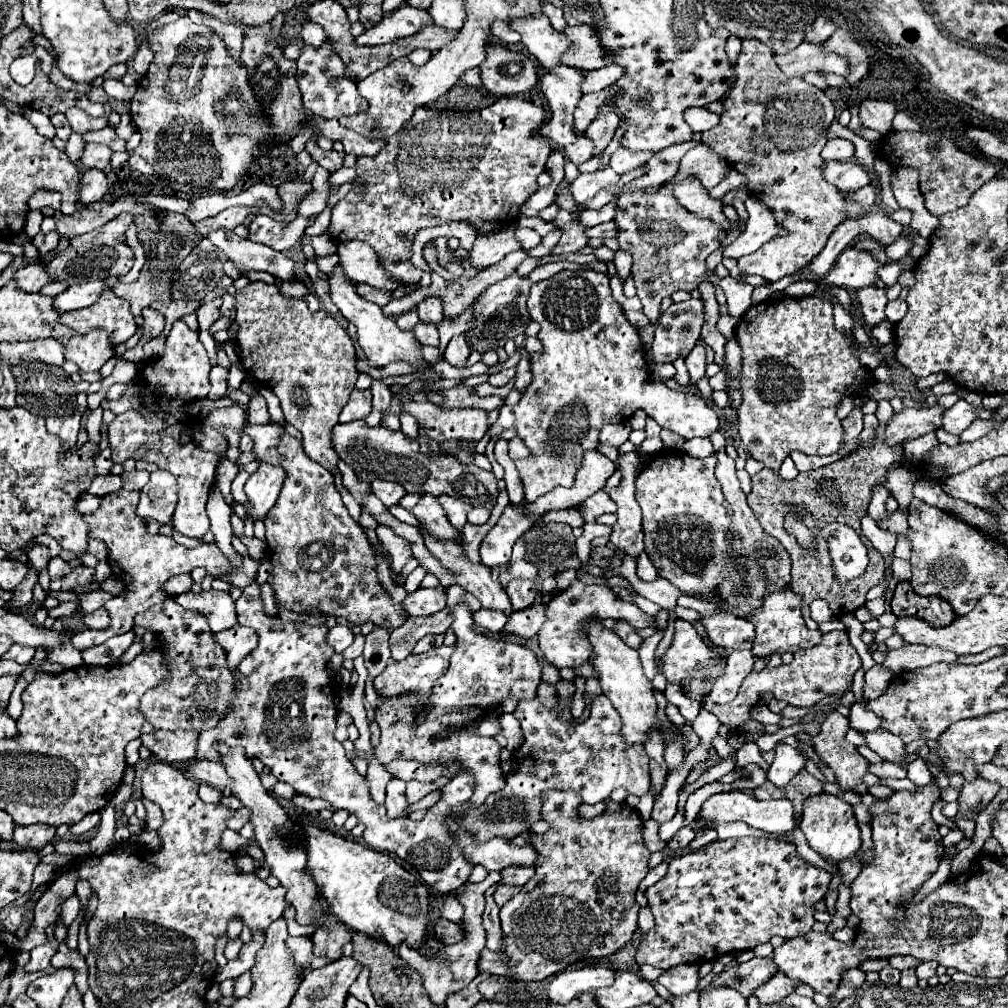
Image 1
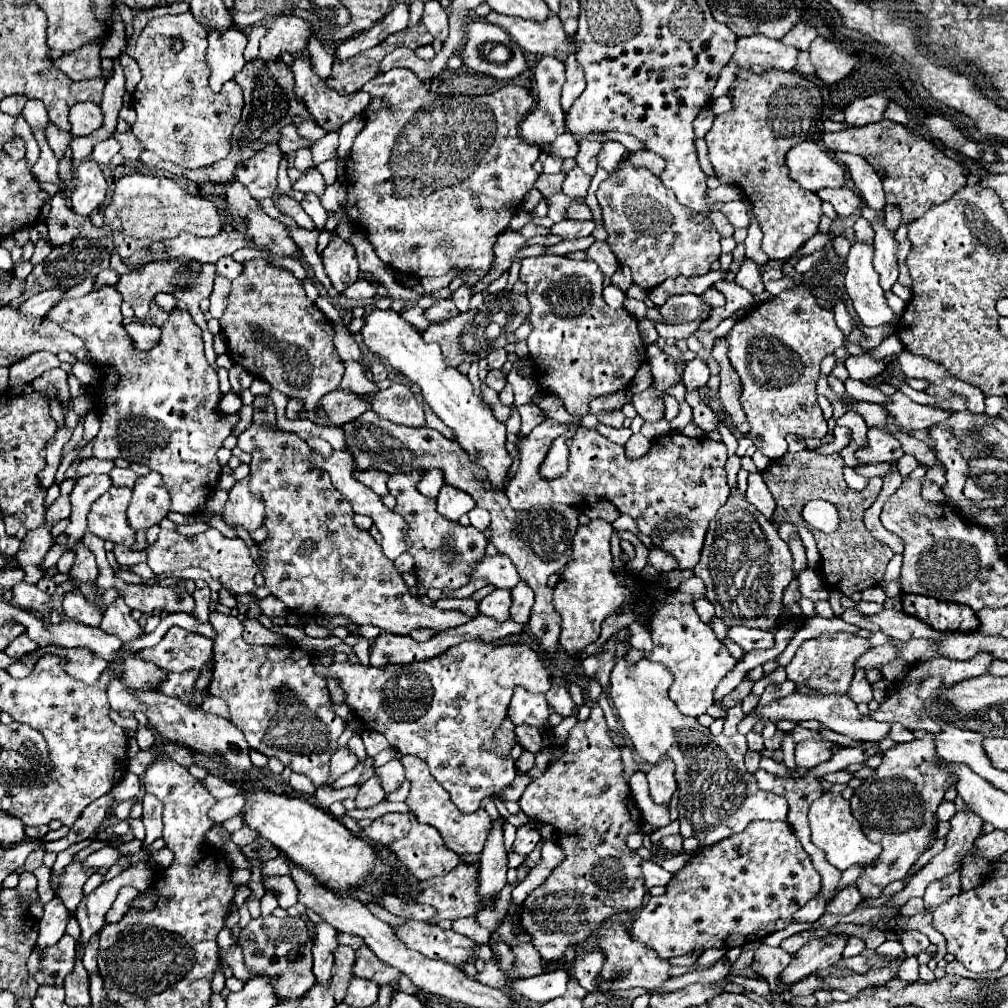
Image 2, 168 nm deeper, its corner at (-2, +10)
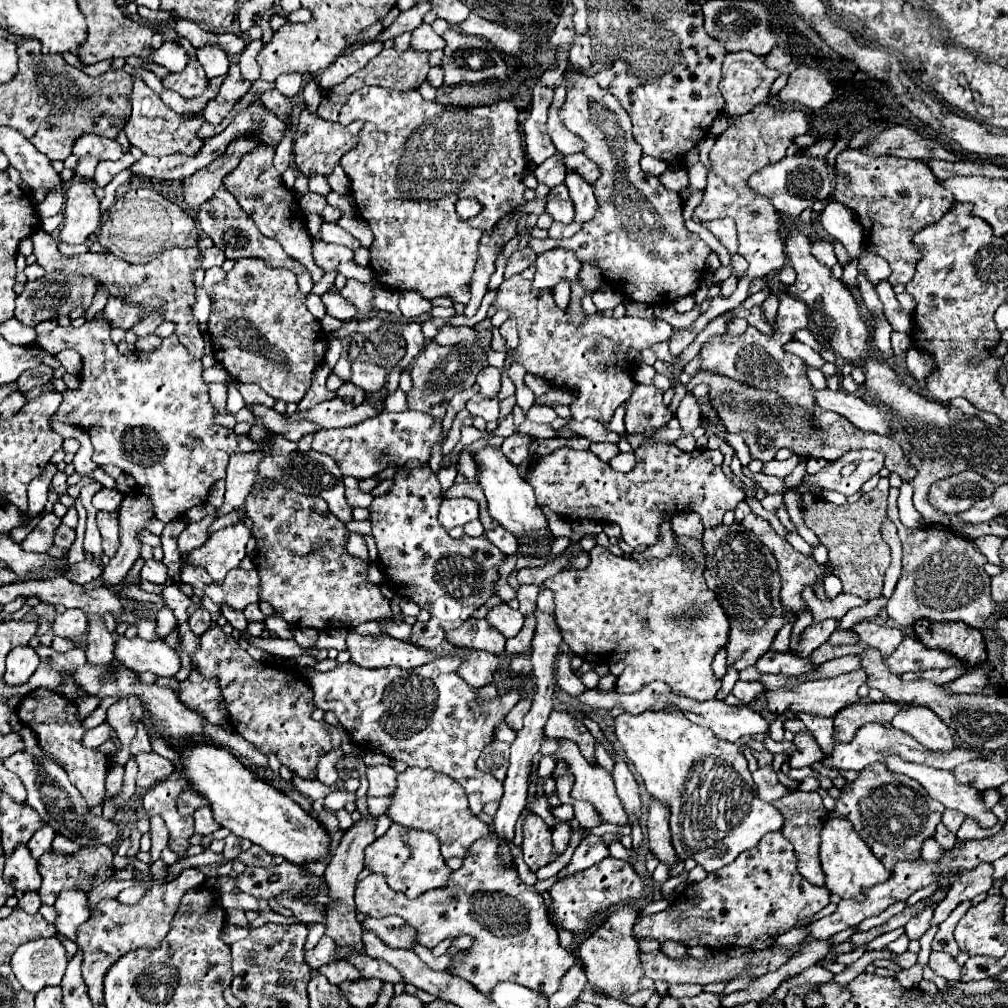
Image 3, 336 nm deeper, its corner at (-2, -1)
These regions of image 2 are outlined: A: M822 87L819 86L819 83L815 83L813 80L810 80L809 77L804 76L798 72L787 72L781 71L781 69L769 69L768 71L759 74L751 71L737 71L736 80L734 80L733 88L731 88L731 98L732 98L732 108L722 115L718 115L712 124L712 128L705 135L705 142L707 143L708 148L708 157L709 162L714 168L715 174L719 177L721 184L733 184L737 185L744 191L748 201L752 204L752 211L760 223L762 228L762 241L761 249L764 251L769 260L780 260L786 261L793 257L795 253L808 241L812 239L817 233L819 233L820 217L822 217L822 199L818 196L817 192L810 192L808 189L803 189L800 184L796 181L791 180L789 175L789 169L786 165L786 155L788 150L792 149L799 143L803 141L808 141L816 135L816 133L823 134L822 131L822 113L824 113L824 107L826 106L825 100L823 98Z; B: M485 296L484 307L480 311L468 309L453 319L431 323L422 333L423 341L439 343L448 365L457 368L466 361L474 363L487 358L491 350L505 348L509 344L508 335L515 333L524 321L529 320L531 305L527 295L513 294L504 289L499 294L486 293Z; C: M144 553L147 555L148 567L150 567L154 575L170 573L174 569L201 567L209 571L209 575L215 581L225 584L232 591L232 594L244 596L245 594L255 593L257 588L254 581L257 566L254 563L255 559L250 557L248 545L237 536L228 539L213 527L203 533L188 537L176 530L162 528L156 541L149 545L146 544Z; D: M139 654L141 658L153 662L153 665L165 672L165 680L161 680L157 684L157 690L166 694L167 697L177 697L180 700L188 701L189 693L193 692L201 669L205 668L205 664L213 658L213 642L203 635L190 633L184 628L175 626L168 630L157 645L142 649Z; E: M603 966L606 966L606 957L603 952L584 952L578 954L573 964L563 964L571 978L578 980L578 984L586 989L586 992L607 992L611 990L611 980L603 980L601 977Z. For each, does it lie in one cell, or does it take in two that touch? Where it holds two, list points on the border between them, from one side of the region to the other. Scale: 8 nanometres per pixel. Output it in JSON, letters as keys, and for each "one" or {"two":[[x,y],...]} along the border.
{"A":"one","B":"one","C":"one","D":"one","E":"one"}

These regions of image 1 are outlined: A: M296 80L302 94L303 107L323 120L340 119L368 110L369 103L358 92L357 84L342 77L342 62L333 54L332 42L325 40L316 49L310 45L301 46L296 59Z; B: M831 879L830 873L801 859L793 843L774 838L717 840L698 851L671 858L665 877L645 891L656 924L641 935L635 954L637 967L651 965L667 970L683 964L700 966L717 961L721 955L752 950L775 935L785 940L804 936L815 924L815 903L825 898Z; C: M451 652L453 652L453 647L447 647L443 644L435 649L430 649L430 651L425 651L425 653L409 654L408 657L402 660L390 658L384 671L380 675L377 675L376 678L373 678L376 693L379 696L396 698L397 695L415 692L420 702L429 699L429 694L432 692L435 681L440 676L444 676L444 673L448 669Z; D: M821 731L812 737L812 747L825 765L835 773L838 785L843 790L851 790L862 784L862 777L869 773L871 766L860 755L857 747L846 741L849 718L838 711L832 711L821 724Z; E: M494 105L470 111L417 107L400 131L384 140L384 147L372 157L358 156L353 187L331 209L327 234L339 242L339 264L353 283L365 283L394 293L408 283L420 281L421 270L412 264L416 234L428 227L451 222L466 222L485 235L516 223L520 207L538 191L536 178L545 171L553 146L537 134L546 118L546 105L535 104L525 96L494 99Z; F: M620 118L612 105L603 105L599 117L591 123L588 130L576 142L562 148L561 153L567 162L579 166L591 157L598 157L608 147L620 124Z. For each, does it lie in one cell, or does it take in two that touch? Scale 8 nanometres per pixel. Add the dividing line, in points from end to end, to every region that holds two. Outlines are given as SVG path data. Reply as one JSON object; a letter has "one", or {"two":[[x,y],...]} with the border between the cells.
{"A":"one","B":"one","C":"one","D":"one","E":{"two":[[339,242],[352,238],[363,240],[376,253],[379,262],[404,284]]},"F":{"two":[[583,135],[592,143],[591,156]]}}

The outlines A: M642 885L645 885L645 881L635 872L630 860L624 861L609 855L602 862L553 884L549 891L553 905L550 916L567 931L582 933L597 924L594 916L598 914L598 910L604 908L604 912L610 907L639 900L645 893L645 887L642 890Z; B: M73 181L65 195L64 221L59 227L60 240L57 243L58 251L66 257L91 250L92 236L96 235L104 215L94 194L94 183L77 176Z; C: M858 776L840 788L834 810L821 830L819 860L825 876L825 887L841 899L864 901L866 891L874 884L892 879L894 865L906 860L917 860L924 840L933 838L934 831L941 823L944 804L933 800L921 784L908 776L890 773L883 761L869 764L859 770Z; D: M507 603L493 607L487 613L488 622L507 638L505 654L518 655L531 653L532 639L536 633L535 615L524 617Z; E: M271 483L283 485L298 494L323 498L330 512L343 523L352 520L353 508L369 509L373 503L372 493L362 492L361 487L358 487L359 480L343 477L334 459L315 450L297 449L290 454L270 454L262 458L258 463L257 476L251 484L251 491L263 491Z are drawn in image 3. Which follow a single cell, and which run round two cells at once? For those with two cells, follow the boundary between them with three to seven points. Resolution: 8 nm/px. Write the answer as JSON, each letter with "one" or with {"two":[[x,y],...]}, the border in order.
{"A":"one","B":{"two":[[91,238],[88,237],[82,243],[77,244],[59,242]]},"C":{"two":[[829,818],[840,816],[847,819],[870,850],[888,870],[892,871]]},"D":{"two":[[525,617],[519,631],[507,639]]},"E":{"two":[[343,477],[341,480],[344,488],[343,495],[345,501],[352,508]]}}

